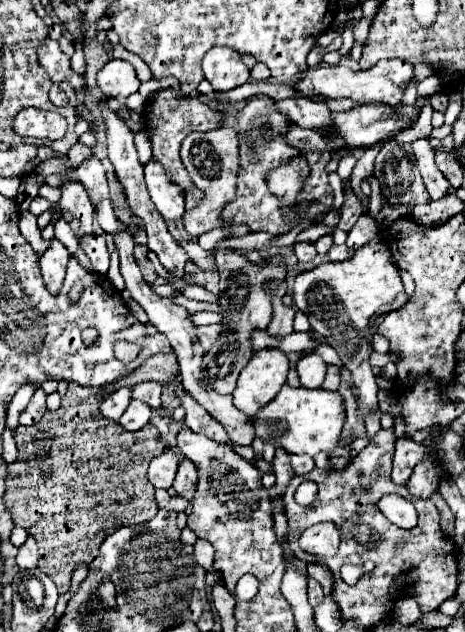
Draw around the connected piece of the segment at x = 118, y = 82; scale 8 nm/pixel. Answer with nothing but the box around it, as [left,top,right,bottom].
[96,60,140,104]

